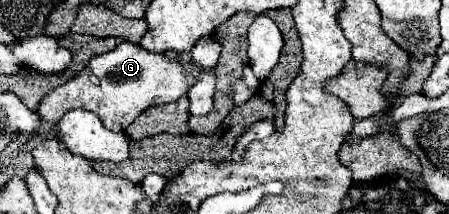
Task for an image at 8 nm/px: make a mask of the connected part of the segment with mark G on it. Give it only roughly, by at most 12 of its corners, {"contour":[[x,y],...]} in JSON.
{"contour":[[122,42],[48,92],[56,124],[94,112],[124,132],[146,108],[188,94],[196,64]]}

